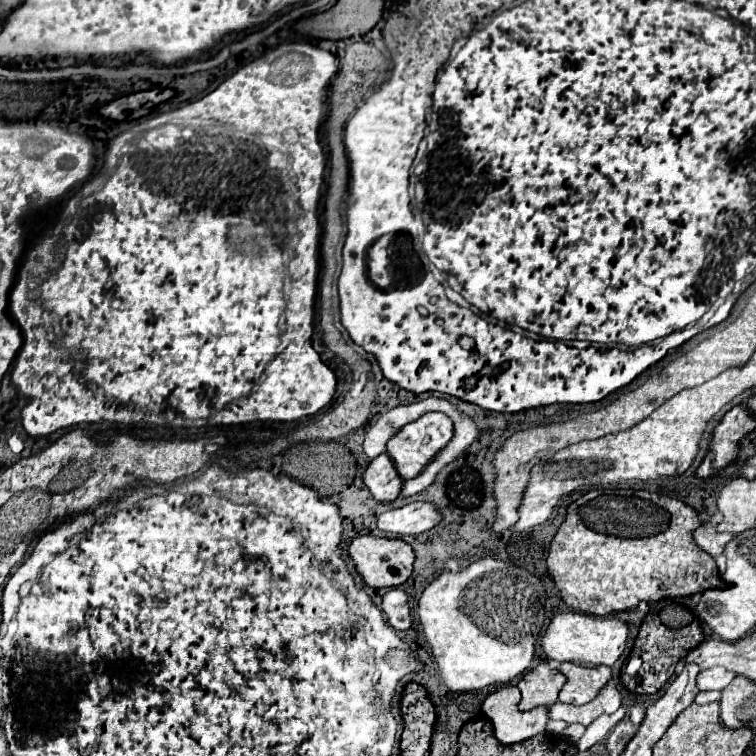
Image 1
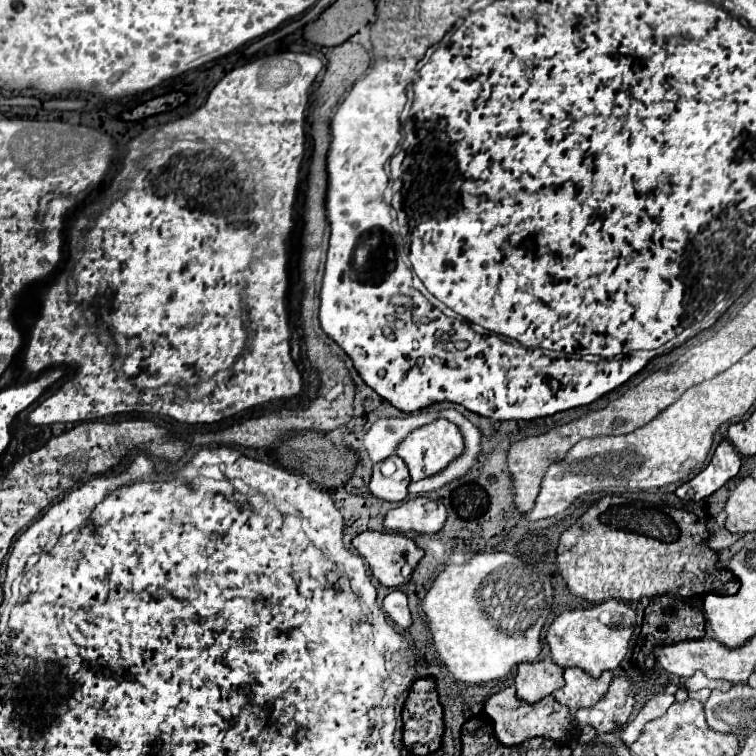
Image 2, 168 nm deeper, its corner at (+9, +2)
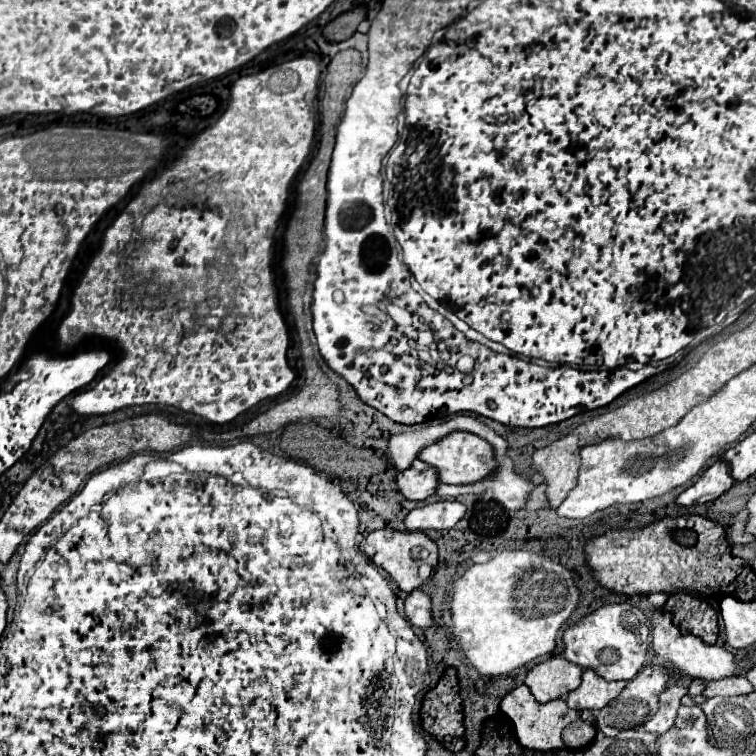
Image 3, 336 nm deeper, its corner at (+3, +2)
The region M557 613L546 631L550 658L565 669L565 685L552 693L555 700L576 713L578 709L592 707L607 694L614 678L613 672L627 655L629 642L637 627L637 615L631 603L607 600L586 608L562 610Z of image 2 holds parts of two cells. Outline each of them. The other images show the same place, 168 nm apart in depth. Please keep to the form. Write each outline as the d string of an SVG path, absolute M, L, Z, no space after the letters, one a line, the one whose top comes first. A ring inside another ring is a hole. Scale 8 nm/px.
M616 599L607 600L586 608L562 610L557 613L546 631L546 642L550 648L550 658L564 669L579 667L595 678L605 671L615 671L627 655L629 642L637 627L637 615L631 603Z
M570 667L564 672L565 685L552 693L555 700L576 713L578 709L592 707L607 694L614 678L613 672L605 671L595 678L579 667Z

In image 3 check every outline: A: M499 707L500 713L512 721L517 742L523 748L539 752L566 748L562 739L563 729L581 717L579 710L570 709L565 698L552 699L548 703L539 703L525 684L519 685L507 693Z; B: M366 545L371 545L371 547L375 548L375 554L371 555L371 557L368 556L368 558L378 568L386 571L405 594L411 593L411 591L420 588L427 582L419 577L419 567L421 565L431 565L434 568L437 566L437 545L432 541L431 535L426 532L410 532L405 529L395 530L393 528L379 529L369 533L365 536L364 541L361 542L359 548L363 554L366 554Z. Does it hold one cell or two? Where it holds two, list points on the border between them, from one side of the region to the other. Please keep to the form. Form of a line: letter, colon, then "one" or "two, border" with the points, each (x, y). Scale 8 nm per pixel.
A: one
B: one

